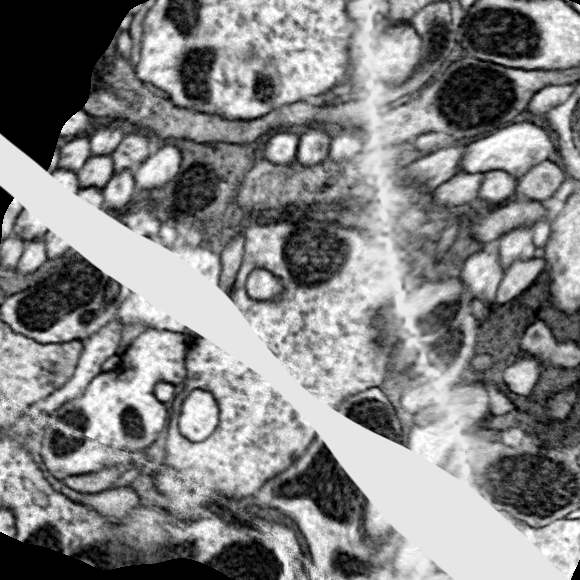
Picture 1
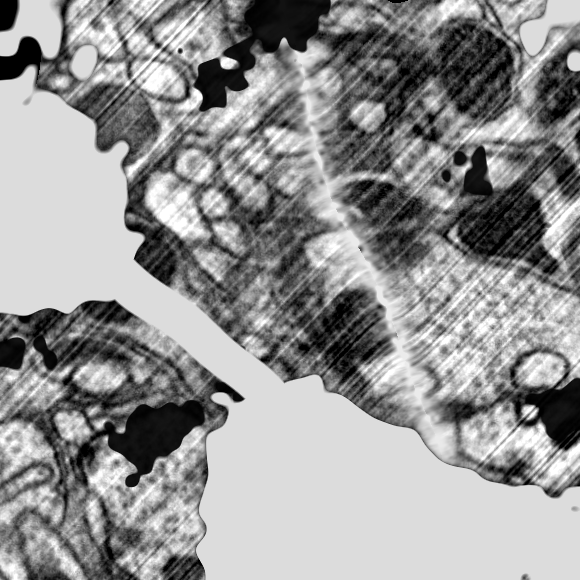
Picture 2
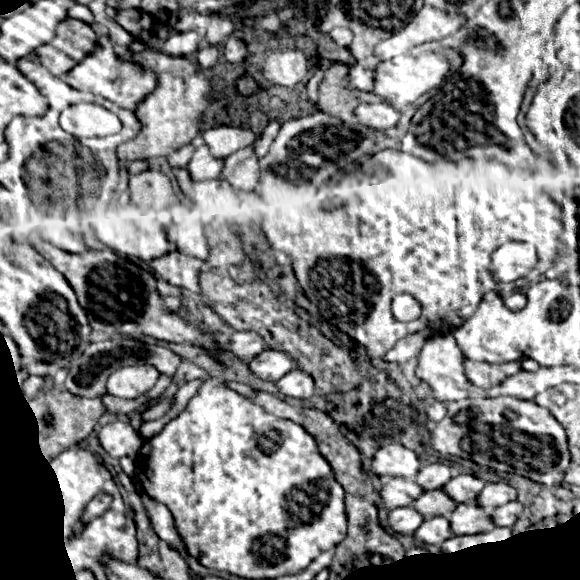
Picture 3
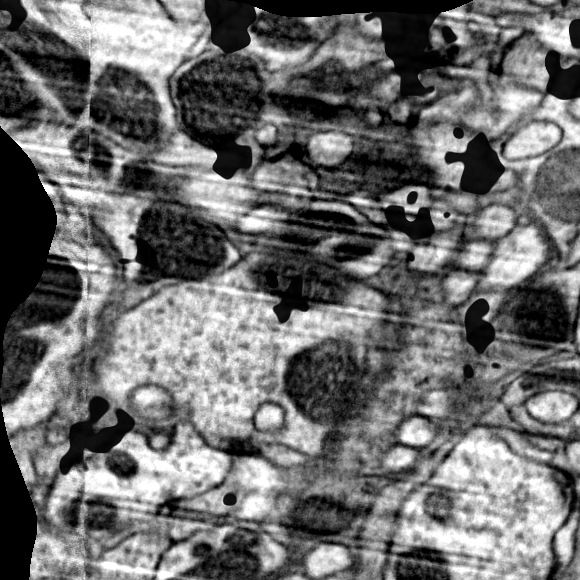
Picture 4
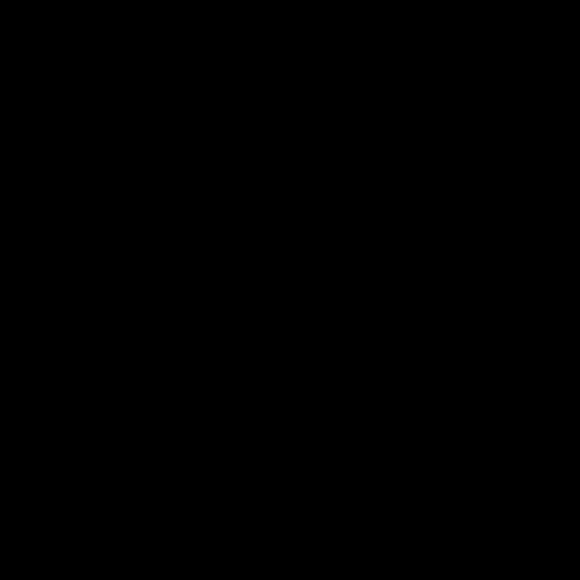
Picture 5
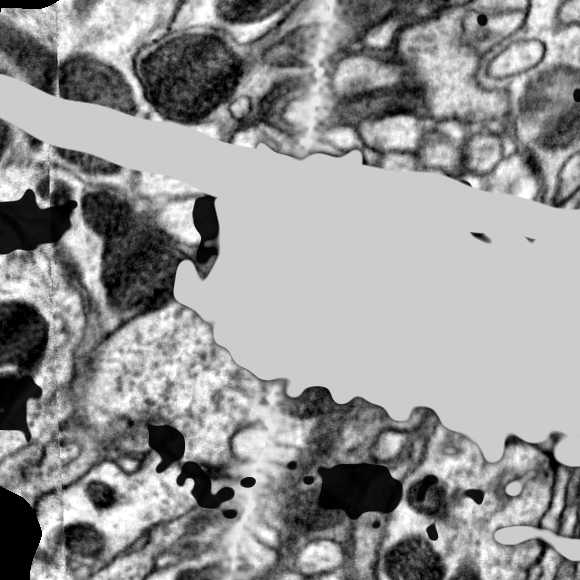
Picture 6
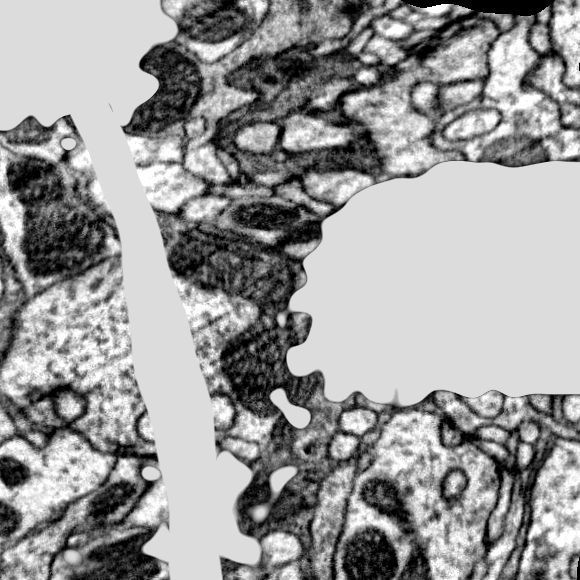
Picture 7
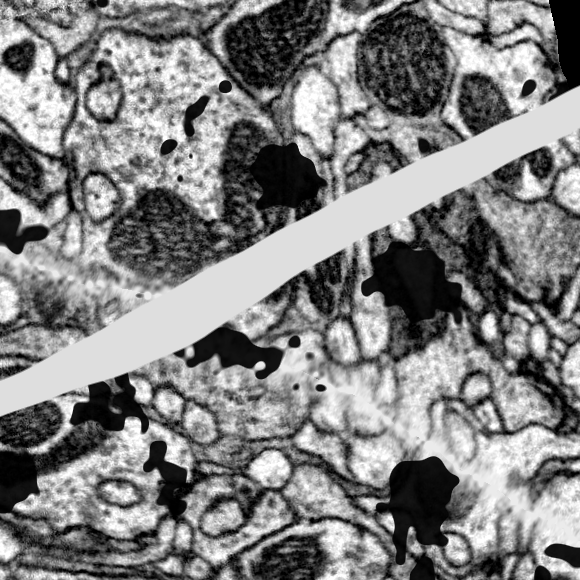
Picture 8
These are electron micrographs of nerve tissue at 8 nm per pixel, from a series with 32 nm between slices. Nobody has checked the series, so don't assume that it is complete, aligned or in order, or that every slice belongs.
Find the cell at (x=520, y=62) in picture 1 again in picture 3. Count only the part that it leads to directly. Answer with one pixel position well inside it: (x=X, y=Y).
(x=43, y=316)

